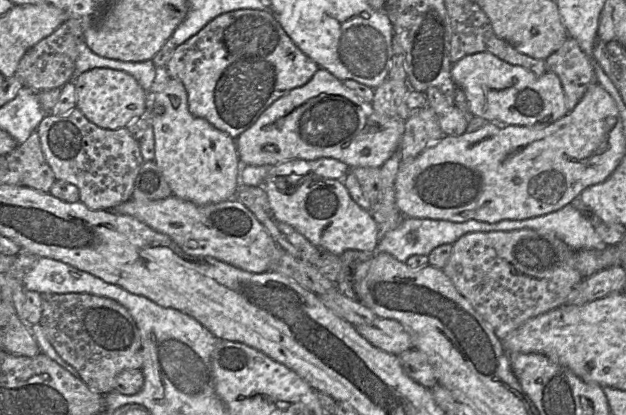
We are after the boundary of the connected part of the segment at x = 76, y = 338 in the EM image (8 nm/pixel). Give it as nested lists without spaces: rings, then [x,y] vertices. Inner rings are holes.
[[[42,293],[41,302],[40,325],[46,337],[92,391],[109,394],[114,391],[119,373],[142,369],[144,354],[140,331],[128,310],[117,301],[89,293]]]

